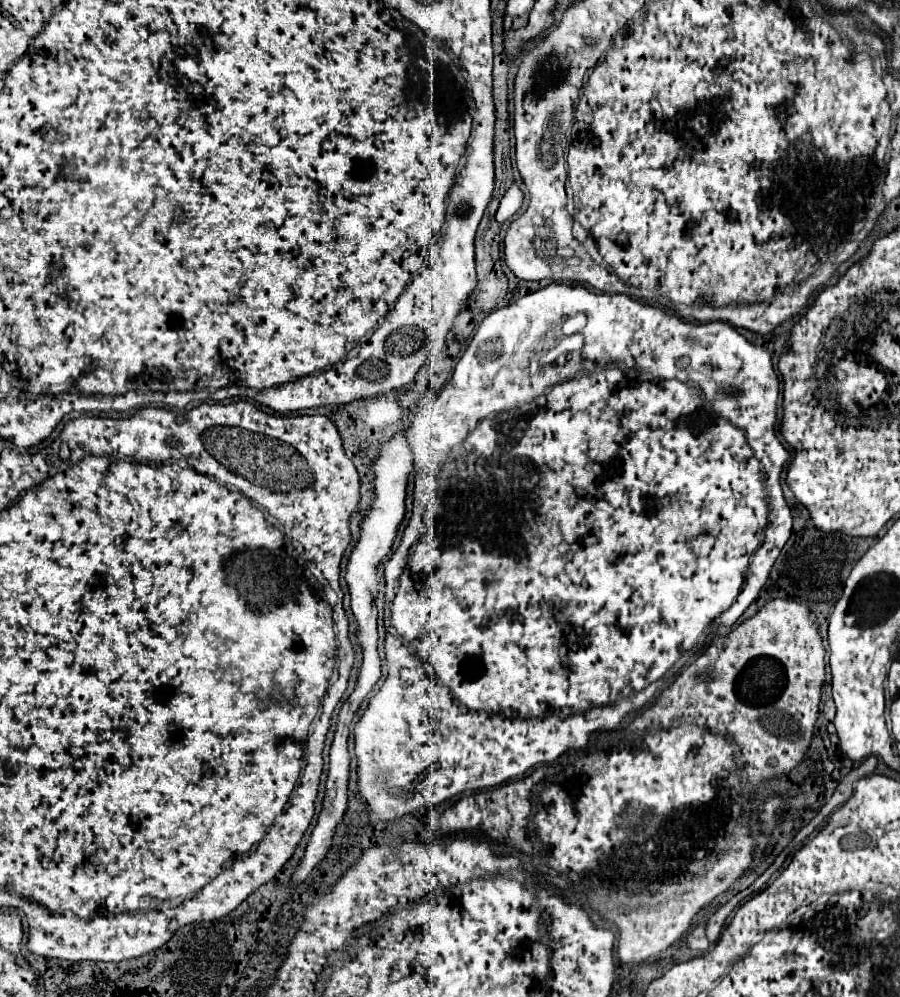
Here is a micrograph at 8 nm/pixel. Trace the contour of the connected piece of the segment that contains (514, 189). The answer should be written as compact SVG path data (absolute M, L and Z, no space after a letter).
M511 185L507 189L507 193L503 195L501 205L497 209L497 215L495 215L497 223L505 223L507 219L511 219L521 209L521 205L523 205L523 193L521 193L521 189L517 185Z

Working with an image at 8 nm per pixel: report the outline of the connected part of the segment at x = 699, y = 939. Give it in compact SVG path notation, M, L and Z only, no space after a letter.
M697 925L695 929L691 929L691 933L687 935L687 947L699 953L705 953L709 949L709 941L705 937L705 929L703 925Z

